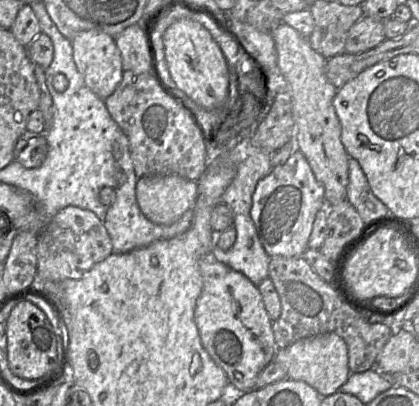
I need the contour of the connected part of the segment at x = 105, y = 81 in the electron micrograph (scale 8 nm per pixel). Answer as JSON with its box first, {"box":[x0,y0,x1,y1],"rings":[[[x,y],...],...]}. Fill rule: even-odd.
{"box":[71,30,123,100],"rings":[[[98,30],[76,34],[71,39],[73,59],[87,87],[105,100],[123,77],[122,58],[115,38]]]}

